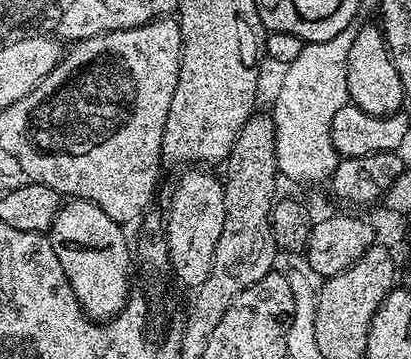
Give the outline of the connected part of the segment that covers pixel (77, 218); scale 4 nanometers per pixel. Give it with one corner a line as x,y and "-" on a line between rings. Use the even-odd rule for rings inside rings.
72,198
64,201
59,207
59,215
53,220
49,231
51,240
51,247
53,252
57,252
57,260
61,260
61,268
65,268
65,276
69,280
69,288
73,288
73,296
77,296
79,306
87,313
87,317
98,322
106,322
112,318
117,317
124,308
127,307
128,298
132,297
133,290
131,290
131,258
133,262
133,250
127,247
127,238
123,235
124,227
120,223
115,222
109,216
105,216
105,212
101,212
101,208
97,208
97,204
87,202
83,198

